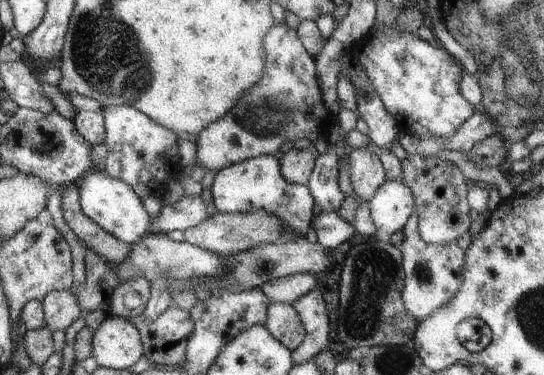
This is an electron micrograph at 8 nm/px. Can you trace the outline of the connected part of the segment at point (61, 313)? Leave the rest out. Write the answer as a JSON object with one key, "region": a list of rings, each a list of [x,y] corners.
{"region":[[[71,290],[50,292],[41,304],[46,328],[52,332],[66,331],[82,312],[78,298]]]}

